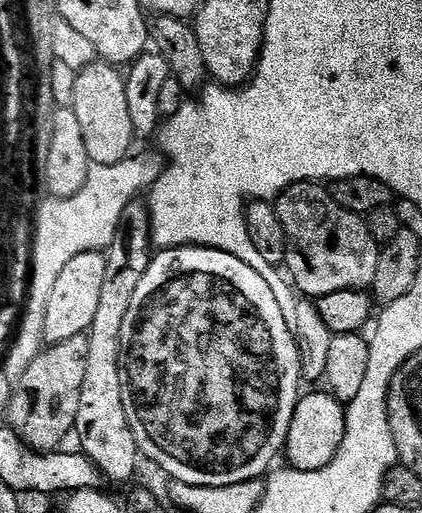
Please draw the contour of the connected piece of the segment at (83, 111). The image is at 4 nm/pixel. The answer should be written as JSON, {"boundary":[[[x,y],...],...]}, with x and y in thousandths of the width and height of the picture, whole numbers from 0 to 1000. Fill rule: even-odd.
{"boundary":[[[225,123],[204,135],[182,136],[178,154],[175,222],[190,232],[190,257],[199,261],[199,287],[209,287],[209,302],[225,322],[284,318],[296,306],[310,304],[308,290],[322,281],[313,224],[303,220],[303,185],[299,183],[296,148],[258,123]]]}

